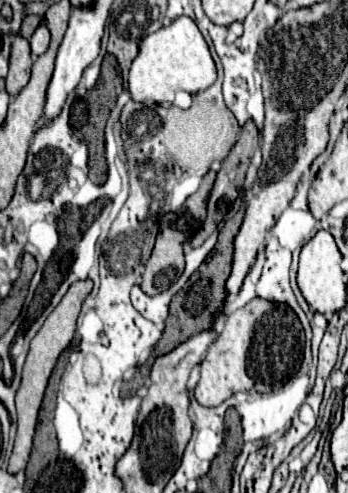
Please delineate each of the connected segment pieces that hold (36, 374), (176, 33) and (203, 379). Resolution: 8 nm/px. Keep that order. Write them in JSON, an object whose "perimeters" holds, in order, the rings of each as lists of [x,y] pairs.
{"perimeters":[[[[78,280],[70,286],[70,290],[66,292],[66,296],[60,300],[60,304],[54,308],[54,312],[46,318],[44,326],[40,328],[40,332],[32,338],[30,342],[30,352],[26,356],[24,368],[22,368],[22,382],[20,388],[16,392],[16,412],[18,412],[18,430],[16,430],[16,440],[14,440],[14,450],[8,462],[8,474],[18,474],[20,470],[26,468],[30,450],[32,450],[32,438],[34,438],[34,428],[36,428],[36,418],[38,418],[38,410],[42,404],[42,396],[50,378],[50,372],[58,360],[58,356],[62,354],[62,350],[66,350],[70,346],[70,340],[74,336],[76,330],[76,320],[82,308],[82,302],[86,300],[86,296],[92,290],[92,282],[90,280]]],[[[180,16],[172,20],[170,26],[148,34],[138,48],[138,56],[132,62],[128,90],[134,102],[142,104],[162,104],[174,102],[176,92],[200,92],[216,82],[216,66],[210,56],[208,44],[204,42],[198,26],[192,18]]],[[[254,298],[226,318],[224,330],[200,362],[200,380],[194,398],[202,406],[218,406],[242,390],[272,392],[296,376],[302,360],[304,330],[294,310],[284,302],[276,302],[274,306],[270,300]]]]}

